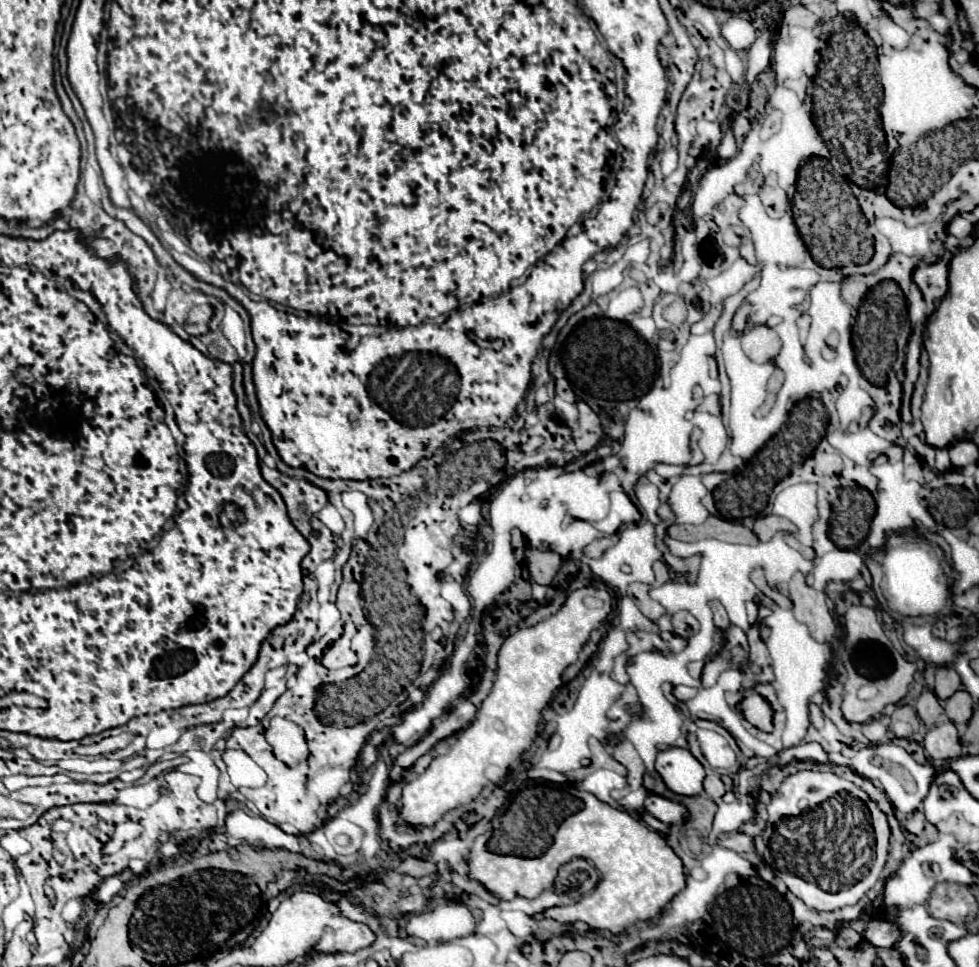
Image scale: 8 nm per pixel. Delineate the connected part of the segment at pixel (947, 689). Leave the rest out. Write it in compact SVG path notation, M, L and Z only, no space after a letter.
M940 667L936 671L936 685L934 685L934 693L940 697L940 699L946 699L950 697L954 691L958 691L962 687L962 681L960 681L960 675L956 673L956 669L952 667Z

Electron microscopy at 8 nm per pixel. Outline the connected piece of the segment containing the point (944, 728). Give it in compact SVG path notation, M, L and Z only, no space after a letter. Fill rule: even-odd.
M946 721L938 727L930 727L924 735L924 749L928 751L932 761L950 761L962 755L960 735L954 723Z

